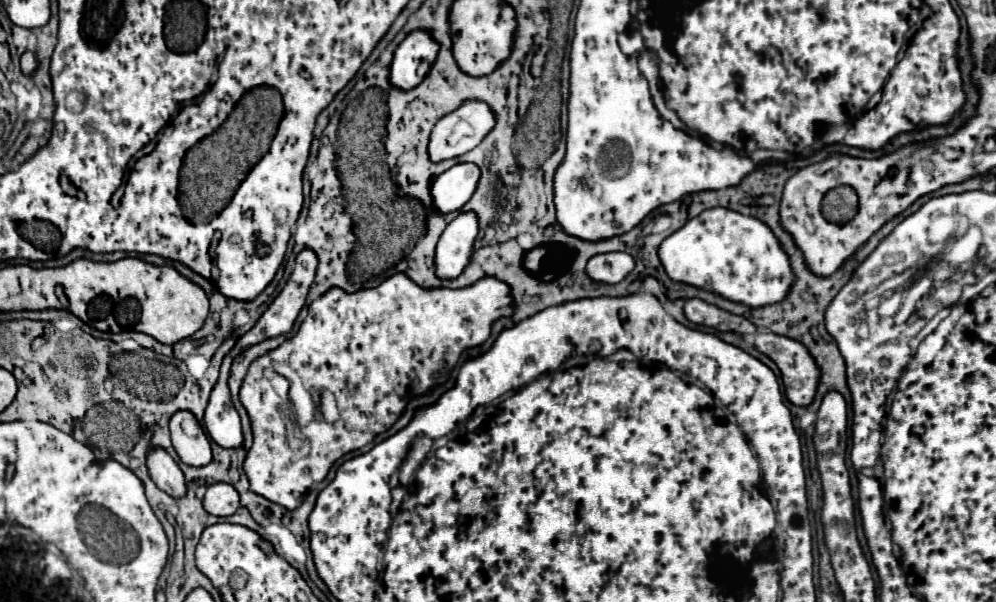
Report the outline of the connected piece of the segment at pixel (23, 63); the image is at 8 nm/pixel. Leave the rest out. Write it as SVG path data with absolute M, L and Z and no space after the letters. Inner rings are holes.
M26 50L22 54L22 58L20 58L20 70L22 70L22 74L32 76L38 70L38 66L40 66L40 62L36 58L36 52L34 50Z

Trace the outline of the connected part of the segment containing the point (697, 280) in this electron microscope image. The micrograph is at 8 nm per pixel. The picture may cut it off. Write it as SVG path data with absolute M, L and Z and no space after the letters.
M710 208L710 210L704 210L700 216L688 220L680 230L676 230L666 240L662 240L662 244L658 248L658 258L660 258L666 274L670 276L670 280L720 294L732 302L740 302L750 308L758 308L758 306L766 306L766 304L784 300L784 296L788 294L790 284L794 280L788 256L780 248L778 240L770 232L770 228L764 222L760 222L758 218L742 216L742 214L726 210L726 208Z

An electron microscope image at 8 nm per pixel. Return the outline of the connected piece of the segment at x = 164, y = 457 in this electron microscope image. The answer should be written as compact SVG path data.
M162 448L152 450L146 458L146 464L148 464L148 472L150 472L154 484L160 490L164 490L172 498L186 496L184 474L178 468L176 460L166 450L162 450Z

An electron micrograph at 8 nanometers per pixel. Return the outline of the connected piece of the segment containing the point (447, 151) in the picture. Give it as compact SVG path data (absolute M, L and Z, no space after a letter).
M472 100L462 104L458 110L450 112L448 116L440 118L434 126L434 132L430 134L430 144L428 144L428 156L430 162L442 162L442 160L450 160L450 158L458 158L466 152L470 152L472 148L476 148L484 136L492 130L494 126L494 114L490 112L488 104Z

